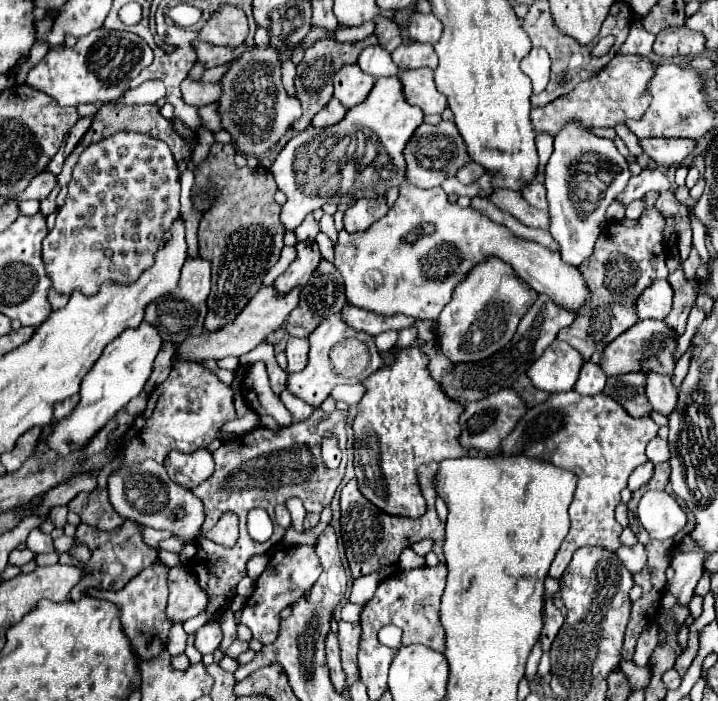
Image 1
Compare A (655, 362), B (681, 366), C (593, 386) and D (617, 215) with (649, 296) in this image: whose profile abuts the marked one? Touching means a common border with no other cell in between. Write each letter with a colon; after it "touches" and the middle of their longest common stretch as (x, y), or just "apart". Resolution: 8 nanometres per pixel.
A: touches (651, 318)
B: apart
C: apart
D: apart

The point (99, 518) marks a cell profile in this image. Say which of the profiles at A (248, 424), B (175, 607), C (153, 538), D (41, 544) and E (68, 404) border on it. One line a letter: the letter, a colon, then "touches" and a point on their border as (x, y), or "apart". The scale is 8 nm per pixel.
A: apart
B: apart
C: apart
D: apart
E: apart

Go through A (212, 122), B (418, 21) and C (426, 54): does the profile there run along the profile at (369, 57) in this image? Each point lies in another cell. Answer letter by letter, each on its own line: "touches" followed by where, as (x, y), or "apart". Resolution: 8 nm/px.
A: apart
B: apart
C: touches (394, 62)

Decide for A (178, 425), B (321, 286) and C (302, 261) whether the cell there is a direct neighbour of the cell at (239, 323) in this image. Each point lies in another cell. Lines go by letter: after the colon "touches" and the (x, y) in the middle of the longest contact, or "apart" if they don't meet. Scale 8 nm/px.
A: touches (188, 361)
B: touches (295, 306)
C: touches (285, 293)

